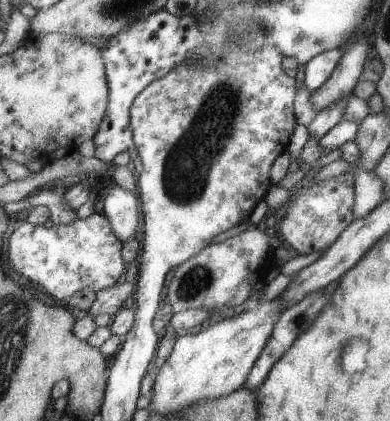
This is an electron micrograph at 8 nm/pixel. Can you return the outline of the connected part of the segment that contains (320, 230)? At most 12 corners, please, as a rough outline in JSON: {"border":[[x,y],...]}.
{"border":[[351,172],[314,183],[279,219],[297,254],[354,222]]}

